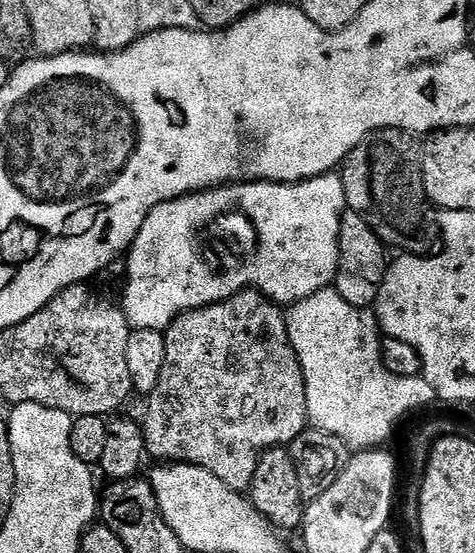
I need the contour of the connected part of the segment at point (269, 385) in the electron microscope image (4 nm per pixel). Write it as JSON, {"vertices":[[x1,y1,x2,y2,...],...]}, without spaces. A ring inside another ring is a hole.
{"vertices":[[246,288,223,302,214,302,211,306,205,306,200,310,187,310,170,325,166,335,166,359,160,376,160,384,156,384,154,393,149,395,150,407,146,410,146,449,151,459,169,460,174,464,189,464,199,466,208,472,212,472,224,484,228,484,239,492,249,491,252,480,256,476,256,464,260,456,273,446,286,446,293,444,307,429,308,419,306,416,306,389,304,388,304,376,300,368,300,360,290,343,288,328,286,327,286,314,283,307,277,302,271,302,265,294,253,289]]}

